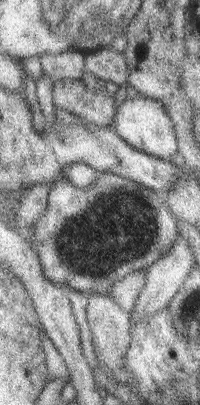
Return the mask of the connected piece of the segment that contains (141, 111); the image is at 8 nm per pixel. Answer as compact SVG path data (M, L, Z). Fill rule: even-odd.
M137 94L126 97L115 109L112 118L112 129L132 148L152 155L160 160L174 160L177 156L177 140L173 124L160 102Z

